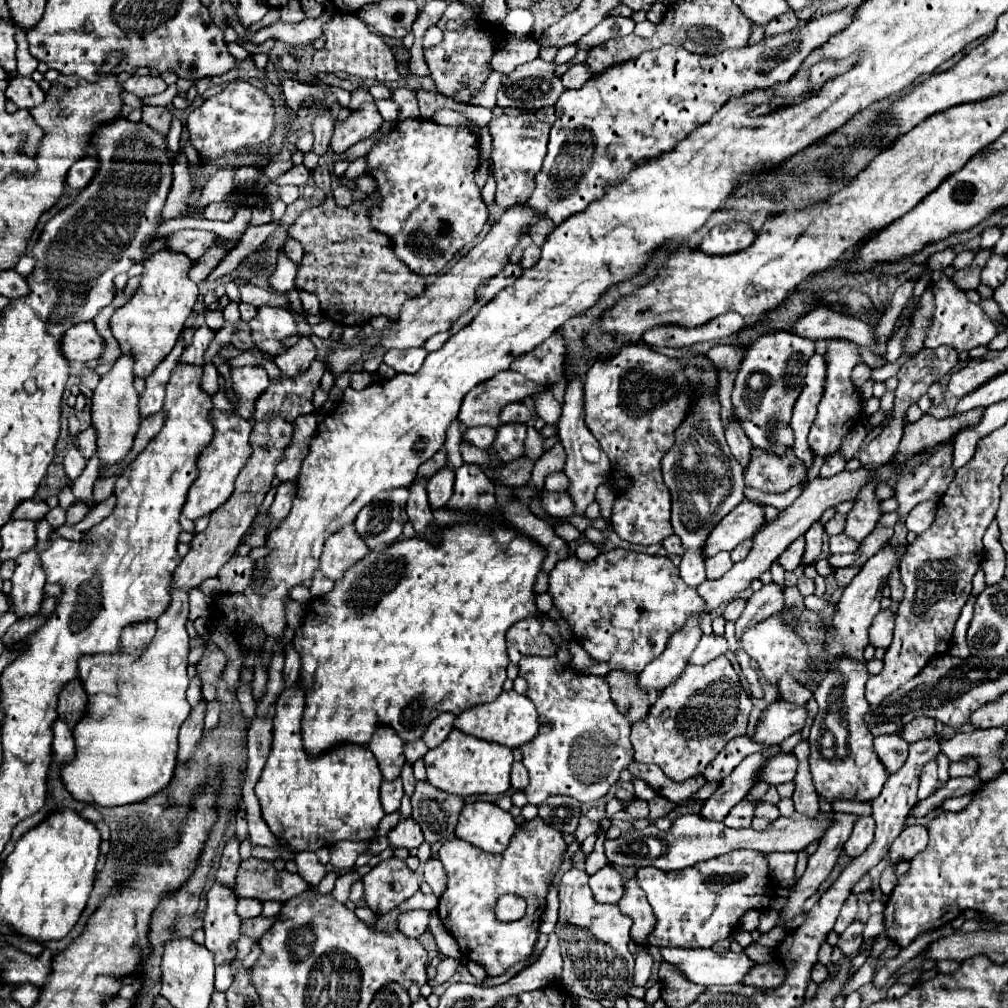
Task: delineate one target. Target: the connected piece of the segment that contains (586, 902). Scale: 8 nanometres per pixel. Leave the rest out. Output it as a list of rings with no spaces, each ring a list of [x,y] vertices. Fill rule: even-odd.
[[[571,868],[563,874],[559,884],[559,904],[555,934],[559,936],[563,956],[563,986],[573,996],[615,1002],[633,986],[635,958],[629,952],[629,916],[621,914],[615,904],[599,904],[591,896],[587,872],[577,868]]]

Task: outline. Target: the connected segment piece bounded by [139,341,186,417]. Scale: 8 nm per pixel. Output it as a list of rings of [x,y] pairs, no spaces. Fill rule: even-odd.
[[[179,341],[154,372],[146,378],[145,391],[139,398],[139,411],[142,417],[151,416],[162,409],[165,399],[165,388],[184,348],[185,343]]]

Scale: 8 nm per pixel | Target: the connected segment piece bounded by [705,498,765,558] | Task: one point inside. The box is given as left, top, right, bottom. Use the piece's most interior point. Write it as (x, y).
(743, 522)

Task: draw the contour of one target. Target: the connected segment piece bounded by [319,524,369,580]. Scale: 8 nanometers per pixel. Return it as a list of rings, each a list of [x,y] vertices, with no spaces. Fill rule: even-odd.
[[[347,524],[325,542],[319,570],[329,580],[339,580],[353,564],[363,560],[367,552],[369,548],[365,548],[357,532],[353,532],[353,524]]]

